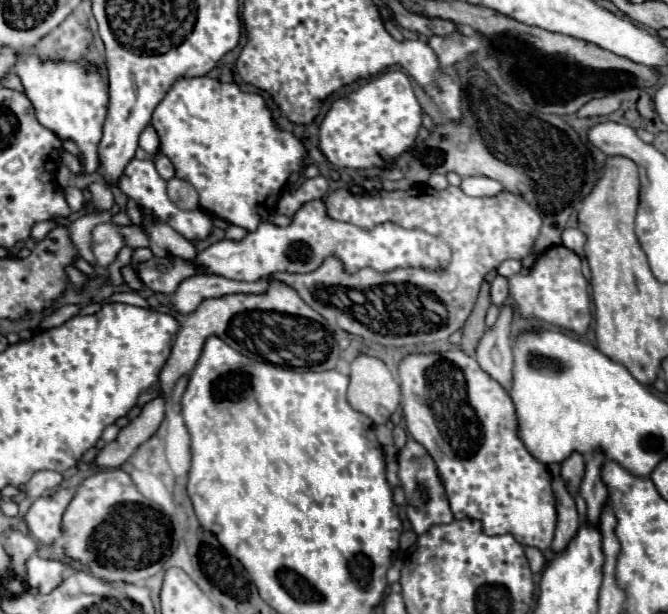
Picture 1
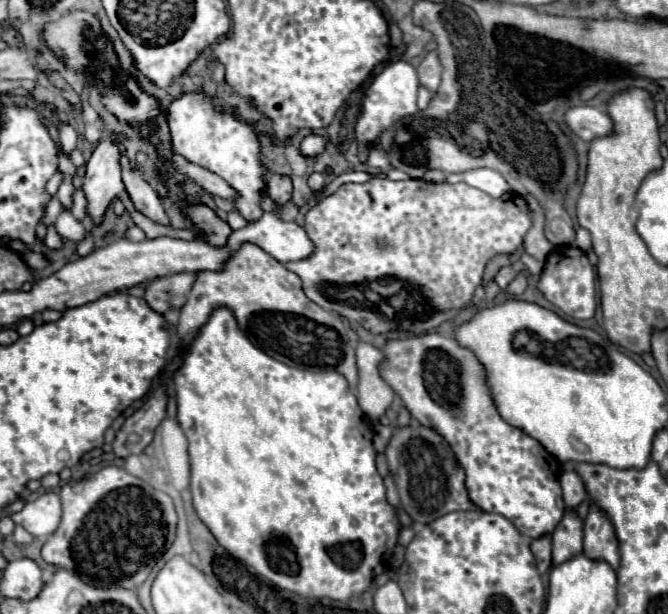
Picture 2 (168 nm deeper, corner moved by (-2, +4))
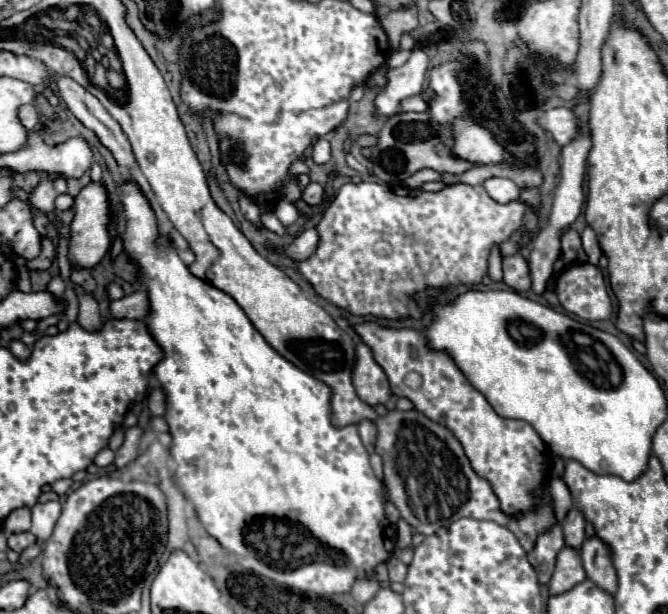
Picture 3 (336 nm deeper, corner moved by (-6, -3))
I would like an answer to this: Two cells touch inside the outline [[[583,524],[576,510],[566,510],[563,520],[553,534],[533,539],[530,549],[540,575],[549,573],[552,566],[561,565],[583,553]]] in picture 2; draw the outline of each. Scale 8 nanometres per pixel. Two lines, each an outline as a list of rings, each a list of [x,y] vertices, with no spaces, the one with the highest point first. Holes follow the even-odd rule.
[[[566,510],[552,536],[552,566],[561,565],[583,553],[583,524],[576,510]]]
[[[547,534],[533,539],[530,549],[536,559],[540,575],[549,573],[552,568],[552,536]]]

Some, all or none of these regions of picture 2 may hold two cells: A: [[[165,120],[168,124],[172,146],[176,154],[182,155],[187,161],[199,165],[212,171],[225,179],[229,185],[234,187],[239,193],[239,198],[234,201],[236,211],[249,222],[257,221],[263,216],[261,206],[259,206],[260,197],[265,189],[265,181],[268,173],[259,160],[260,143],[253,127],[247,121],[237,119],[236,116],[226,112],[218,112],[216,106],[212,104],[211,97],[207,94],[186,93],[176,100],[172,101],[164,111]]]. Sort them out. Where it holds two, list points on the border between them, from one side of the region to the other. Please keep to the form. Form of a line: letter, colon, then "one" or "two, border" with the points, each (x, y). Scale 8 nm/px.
A: one

